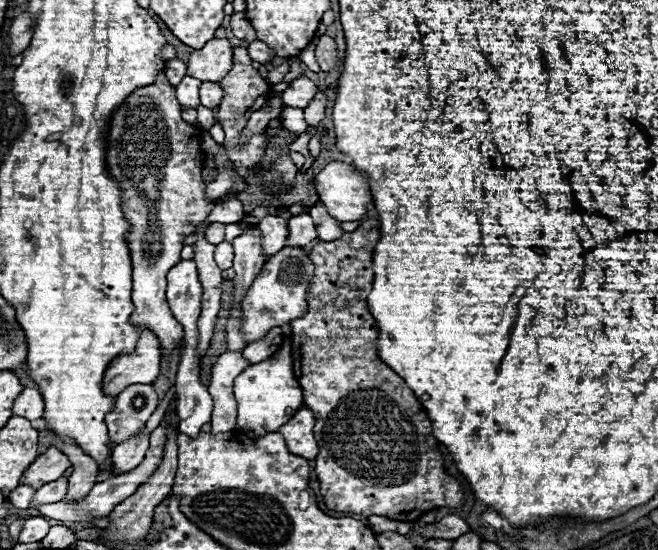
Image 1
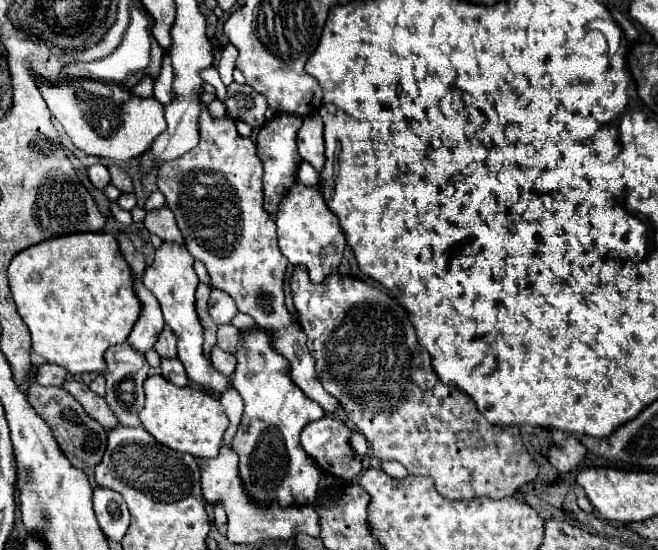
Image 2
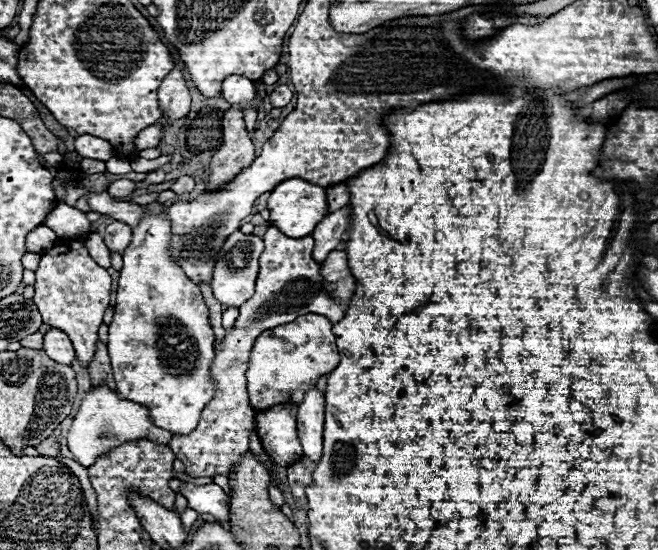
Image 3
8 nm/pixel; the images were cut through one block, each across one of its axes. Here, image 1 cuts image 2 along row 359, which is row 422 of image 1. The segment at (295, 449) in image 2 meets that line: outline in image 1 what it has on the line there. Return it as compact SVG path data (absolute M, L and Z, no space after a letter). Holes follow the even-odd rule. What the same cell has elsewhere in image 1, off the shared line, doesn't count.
M284 342L268 360L250 364L234 380L234 396L238 402L236 430L244 432L246 436L264 436L268 432L276 432L278 426L282 426L284 420L288 420L302 406L302 388L292 372L290 344Z

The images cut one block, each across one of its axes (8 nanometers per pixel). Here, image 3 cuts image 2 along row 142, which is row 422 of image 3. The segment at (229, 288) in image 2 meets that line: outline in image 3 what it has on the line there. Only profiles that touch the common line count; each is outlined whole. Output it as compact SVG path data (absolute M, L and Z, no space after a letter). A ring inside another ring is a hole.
M270 226L264 236L264 252L260 256L260 272L256 280L256 294L240 308L240 316L232 330L224 334L222 342L214 342L214 362L210 378L216 382L214 398L204 406L198 426L190 434L174 434L168 446L184 462L184 470L192 478L214 478L216 474L228 476L242 454L250 448L250 432L254 430L254 408L246 392L246 370L254 340L266 328L288 324L302 314L322 314L332 324L344 316L344 306L336 304L324 290L320 264L312 258L312 236L290 238L276 226Z

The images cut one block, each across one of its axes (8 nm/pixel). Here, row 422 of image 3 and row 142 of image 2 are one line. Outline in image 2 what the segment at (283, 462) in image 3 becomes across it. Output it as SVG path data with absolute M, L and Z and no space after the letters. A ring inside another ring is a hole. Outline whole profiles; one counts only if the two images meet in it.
M278 114L274 120L266 122L256 138L258 156L264 164L264 208L270 216L276 214L280 200L286 196L286 192L296 184L296 174L302 158L296 150L296 134L302 126L302 118L294 114Z

